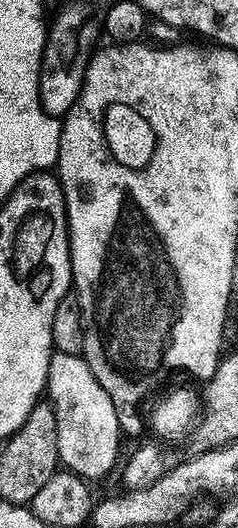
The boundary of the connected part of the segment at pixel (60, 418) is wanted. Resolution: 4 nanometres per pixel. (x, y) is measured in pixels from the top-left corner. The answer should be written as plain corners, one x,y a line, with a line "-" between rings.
54,352
47,371
47,399
55,411
57,424
57,459
68,472
78,473
90,483
96,483
113,469
123,434
115,403
103,391
99,379
91,375
84,357

